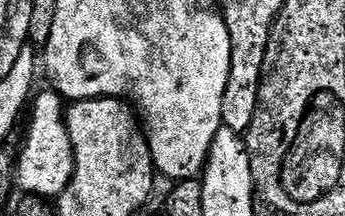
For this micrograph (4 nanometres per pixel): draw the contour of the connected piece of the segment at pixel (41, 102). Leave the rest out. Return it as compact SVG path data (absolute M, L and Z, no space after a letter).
M57 91L42 92L33 101L34 117L30 120L30 137L26 140L26 149L22 156L16 160L16 184L19 189L23 188L23 193L37 194L42 198L57 198L69 186L70 177L74 175L74 156L70 147L69 134L66 132L66 118L64 115L64 100Z

